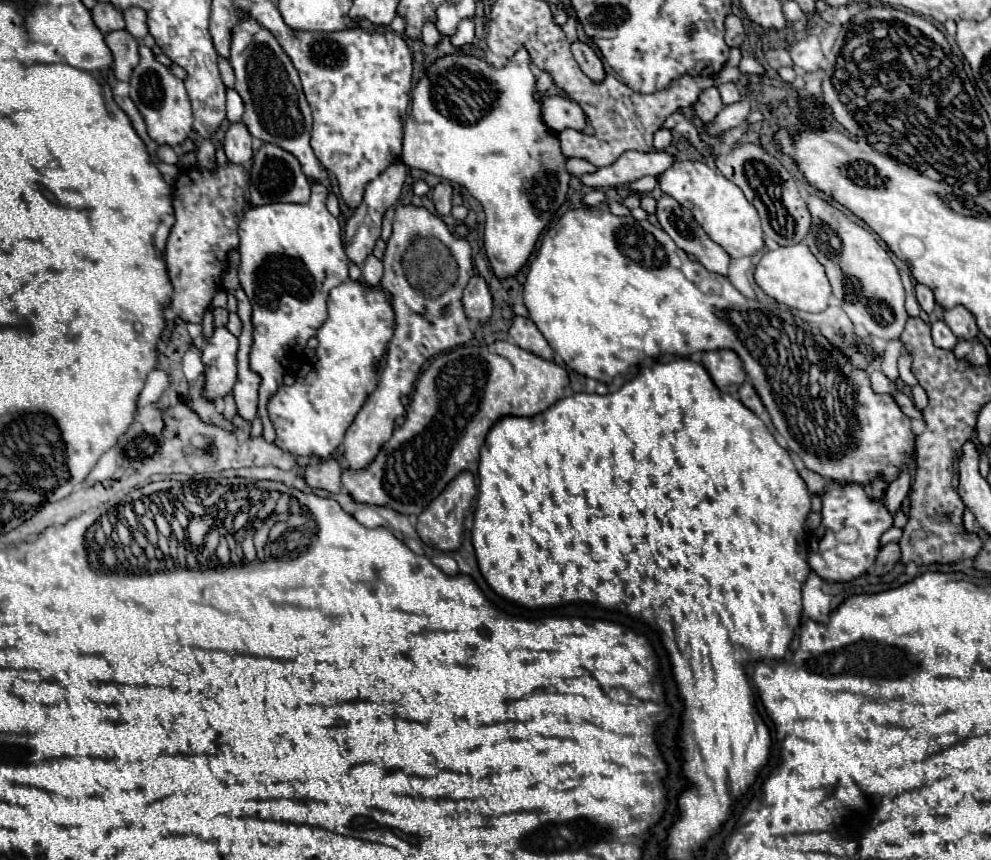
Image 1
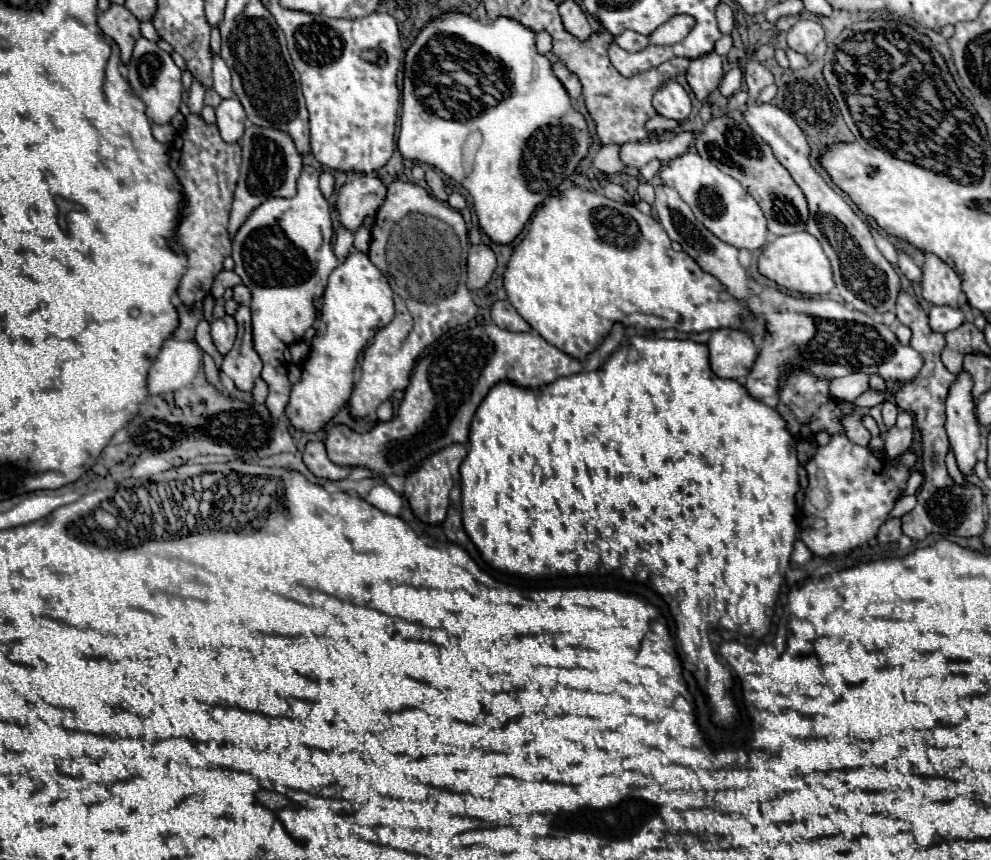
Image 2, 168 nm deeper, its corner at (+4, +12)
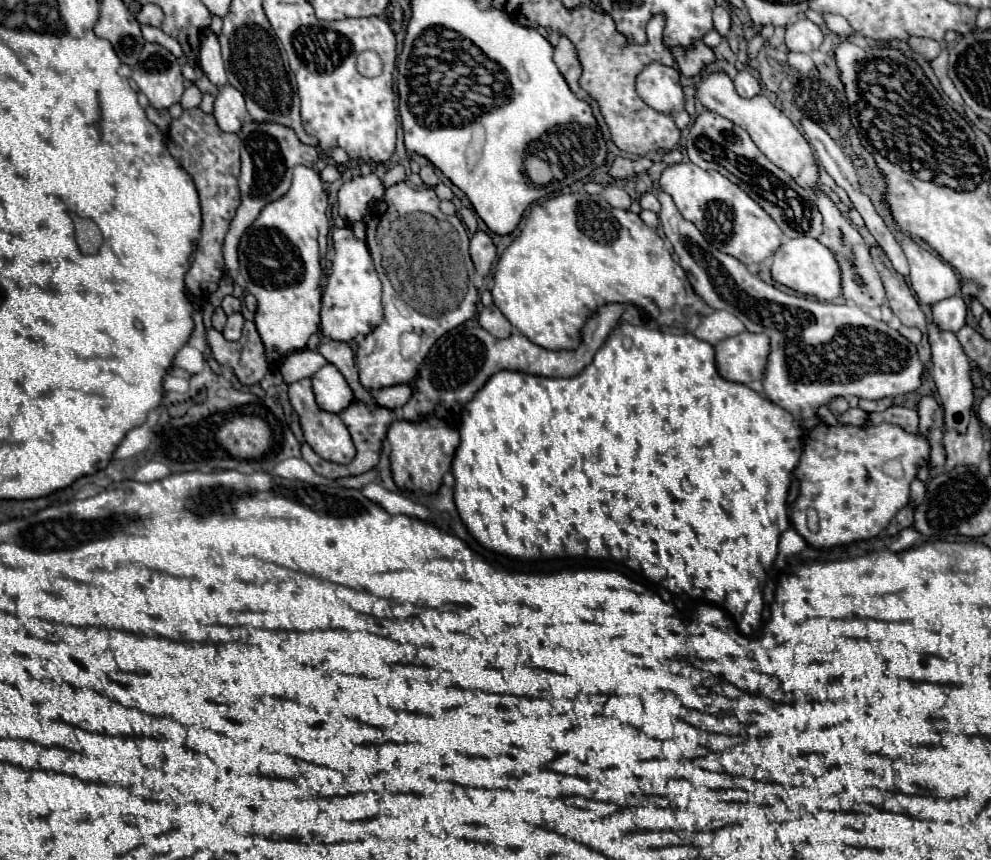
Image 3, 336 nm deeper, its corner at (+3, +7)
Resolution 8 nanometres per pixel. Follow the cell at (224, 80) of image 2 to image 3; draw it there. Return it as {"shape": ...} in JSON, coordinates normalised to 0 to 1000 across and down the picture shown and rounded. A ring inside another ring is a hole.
{"shape":[[[208,34],[202,45],[202,80],[208,85],[208,90],[216,99],[228,97],[228,83],[226,83],[226,71],[222,64],[222,50],[220,50],[220,43],[212,34]]]}

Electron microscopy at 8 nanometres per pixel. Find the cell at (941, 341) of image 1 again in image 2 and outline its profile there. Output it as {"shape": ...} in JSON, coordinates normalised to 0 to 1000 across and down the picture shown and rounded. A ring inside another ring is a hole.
{"shape":[[[939,356],[937,363],[937,379],[941,386],[956,388],[964,381],[968,381],[974,374],[972,363],[968,358],[958,358],[958,356]]]}

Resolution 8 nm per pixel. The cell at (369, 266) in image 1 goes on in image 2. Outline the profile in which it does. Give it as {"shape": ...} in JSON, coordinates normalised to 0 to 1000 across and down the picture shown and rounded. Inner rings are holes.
{"shape":[[[364,263],[358,270],[358,291],[370,295],[372,293],[372,281],[374,281],[374,272],[372,272],[372,267],[368,263]]]}

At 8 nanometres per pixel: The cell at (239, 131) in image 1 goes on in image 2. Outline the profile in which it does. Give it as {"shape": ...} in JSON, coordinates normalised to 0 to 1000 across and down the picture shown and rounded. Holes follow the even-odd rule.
{"shape":[[[239,114],[225,116],[219,123],[219,149],[223,153],[223,160],[231,167],[241,165],[245,158],[245,142],[247,142],[247,128],[243,126],[243,119]]]}

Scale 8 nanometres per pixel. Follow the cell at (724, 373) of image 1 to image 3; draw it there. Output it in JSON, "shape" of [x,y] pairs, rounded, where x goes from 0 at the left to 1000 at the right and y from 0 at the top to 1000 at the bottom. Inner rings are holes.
{"shape":[[[751,385],[723,401],[723,427],[731,441],[755,448],[771,438],[775,410],[775,390]]]}

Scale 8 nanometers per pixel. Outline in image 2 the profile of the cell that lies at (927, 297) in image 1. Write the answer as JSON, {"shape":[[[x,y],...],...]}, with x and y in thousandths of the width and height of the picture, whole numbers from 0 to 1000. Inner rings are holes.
{"shape":[[[907,293],[907,314],[909,314],[909,319],[911,319],[915,326],[919,326],[919,328],[929,328],[929,321],[931,321],[929,312],[927,312],[927,309],[919,302],[919,298],[913,295],[913,293]]]}

